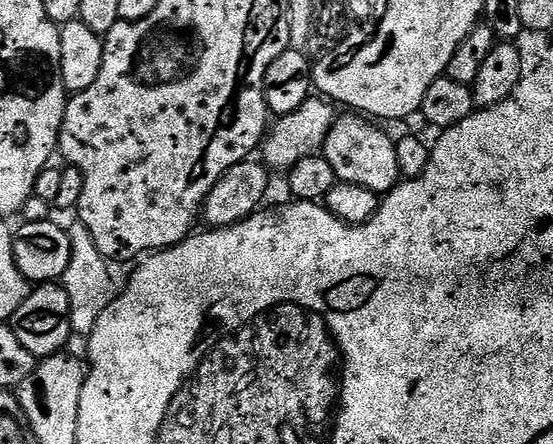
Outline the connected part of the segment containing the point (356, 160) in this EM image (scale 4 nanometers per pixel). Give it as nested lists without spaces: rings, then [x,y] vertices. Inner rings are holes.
[[[338,116],[334,120],[323,146],[323,155],[327,163],[331,163],[331,171],[335,171],[338,182],[367,187],[367,191],[375,191],[378,195],[389,193],[402,180],[399,163],[395,159],[397,146],[394,138],[376,129],[373,126],[376,124],[364,116],[345,116],[349,117]]]

